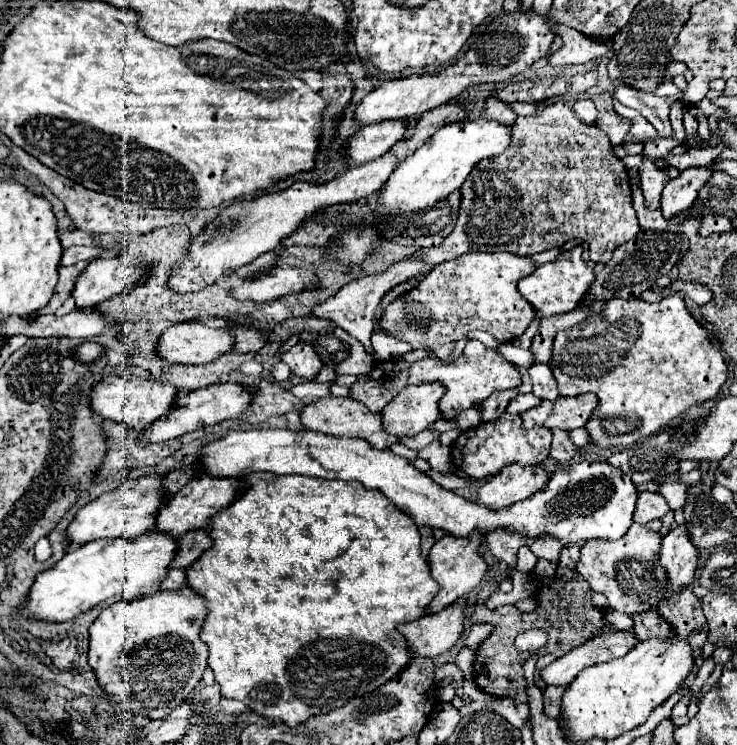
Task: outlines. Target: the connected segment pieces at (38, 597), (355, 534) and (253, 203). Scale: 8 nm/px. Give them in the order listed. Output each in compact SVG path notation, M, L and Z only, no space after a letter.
M146 532L134 540L126 538L102 538L78 546L64 554L52 568L40 572L20 604L18 612L26 620L36 622L70 622L94 608L96 604L122 594L125 600L134 600L160 590L166 578L168 564L176 554L176 540L168 534Z
M272 472L248 474L242 478L242 482L248 486L242 496L238 496L228 508L210 518L208 536L212 538L212 546L190 568L186 568L186 586L200 594L208 604L208 614L200 630L200 638L208 646L208 666L214 670L216 682L222 688L222 696L244 702L252 712L270 718L270 722L296 726L314 714L326 714L338 706L344 706L350 698L364 696L392 680L412 660L406 650L406 642L398 632L398 626L424 614L424 608L438 592L438 584L432 580L428 562L420 554L418 526L380 490L366 490L358 481L280 476Z
M388 152L378 160L372 160L364 166L352 166L348 172L338 174L330 182L312 184L312 182L294 182L286 190L266 192L254 200L236 200L228 208L220 210L220 214L210 220L200 234L192 236L186 254L170 272L170 288L172 290L202 290L202 286L212 286L216 280L226 278L230 272L254 262L262 254L280 246L284 238L288 238L298 226L310 218L314 210L322 210L322 206L346 204L366 198L368 194L380 190L380 186L388 180L392 170L398 166L398 158Z

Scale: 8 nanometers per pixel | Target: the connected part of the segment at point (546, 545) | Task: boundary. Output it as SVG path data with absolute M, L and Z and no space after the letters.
M538 540L538 542L532 542L530 550L538 556L538 558L544 558L544 560L550 560L550 562L558 562L558 556L560 556L560 546L556 540Z

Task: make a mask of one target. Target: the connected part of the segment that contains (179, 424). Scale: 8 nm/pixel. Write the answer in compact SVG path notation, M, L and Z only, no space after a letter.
M212 384L200 390L190 392L190 404L188 406L180 406L176 404L174 408L170 408L170 414L164 418L158 418L158 422L154 422L148 429L145 429L141 435L142 442L166 442L170 438L178 438L186 432L194 432L196 428L204 428L204 426L214 426L218 422L224 422L228 418L236 418L252 400L252 394L248 388L240 386L240 384Z

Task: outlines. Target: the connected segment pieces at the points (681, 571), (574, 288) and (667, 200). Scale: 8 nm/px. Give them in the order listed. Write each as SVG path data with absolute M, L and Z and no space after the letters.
M684 526L670 530L662 538L660 562L662 568L666 570L666 596L694 582L698 566L698 550L690 542L690 534Z
M574 246L572 250L562 252L556 260L538 266L528 278L520 280L518 290L542 316L554 316L574 310L588 292L592 280L594 280L594 270L588 266L588 262L584 262L582 246Z
M686 168L662 190L660 210L664 220L676 218L680 212L688 210L698 194L698 190L708 182L712 170L710 168Z

